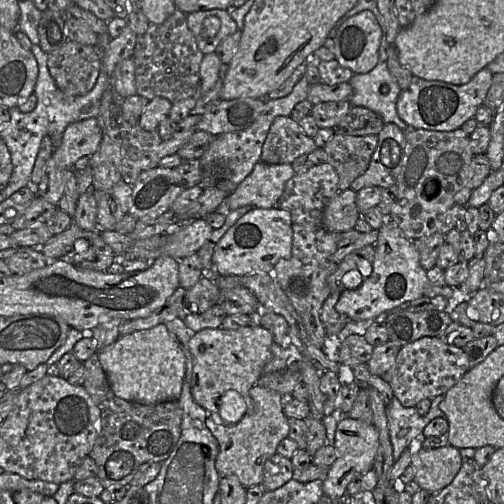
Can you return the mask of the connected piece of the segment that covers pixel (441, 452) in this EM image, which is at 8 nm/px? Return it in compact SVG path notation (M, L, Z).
M420 441L410 445L411 464L416 468L415 480L420 489L431 494L448 486L458 474L462 457L450 444L435 449L422 449Z

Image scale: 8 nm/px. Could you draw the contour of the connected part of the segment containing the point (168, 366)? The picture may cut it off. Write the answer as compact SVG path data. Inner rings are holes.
M165 324L120 336L112 345L97 353L117 397L138 404L178 401L186 371L185 355Z

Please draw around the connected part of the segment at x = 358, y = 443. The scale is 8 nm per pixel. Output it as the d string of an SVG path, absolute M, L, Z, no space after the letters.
M345 418L337 424L334 448L336 460L329 467L323 480L323 492L330 498L339 498L346 494L348 484L356 477L373 469L373 463L378 448L379 433L371 423L353 418Z

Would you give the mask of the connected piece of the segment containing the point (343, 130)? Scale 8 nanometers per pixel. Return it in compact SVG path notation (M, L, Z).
M351 106L346 116L332 129L334 133L366 136L377 135L383 126L382 118L374 111L362 106Z

